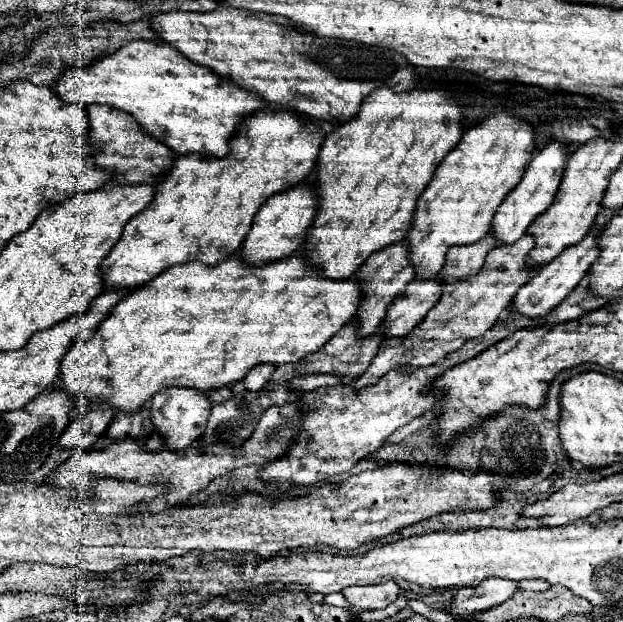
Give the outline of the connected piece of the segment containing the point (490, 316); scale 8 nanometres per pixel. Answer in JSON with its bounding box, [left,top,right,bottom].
[352,235,534,391]

